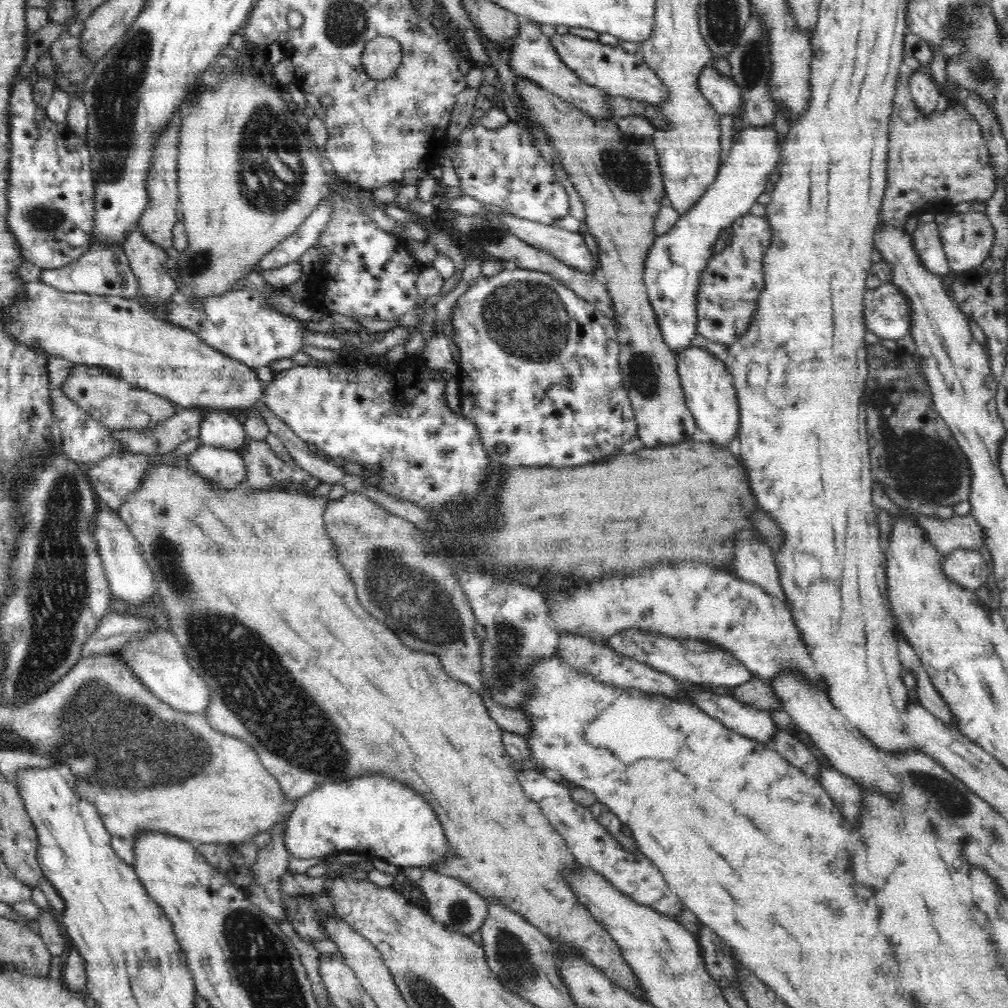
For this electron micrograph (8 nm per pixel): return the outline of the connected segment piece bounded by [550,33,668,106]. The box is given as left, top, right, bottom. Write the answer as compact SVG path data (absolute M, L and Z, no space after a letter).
M556 33L550 38L550 42L562 62L569 66L578 77L586 84L605 90L608 95L636 99L652 106L658 106L667 99L667 88L656 73L642 60L643 54L640 51L629 53L619 45L611 46L603 44L598 39L588 40L571 33Z

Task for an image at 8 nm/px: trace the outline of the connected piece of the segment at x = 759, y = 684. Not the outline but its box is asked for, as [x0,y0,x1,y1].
[730,678,781,712]

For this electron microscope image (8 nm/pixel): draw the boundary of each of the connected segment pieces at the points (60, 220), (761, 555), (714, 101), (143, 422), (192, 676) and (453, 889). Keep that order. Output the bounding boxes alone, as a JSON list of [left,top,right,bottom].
[[8,80,94,270],[730,530,786,602],[697,65,742,117],[60,365,180,430],[118,627,210,714],[400,867,488,935]]

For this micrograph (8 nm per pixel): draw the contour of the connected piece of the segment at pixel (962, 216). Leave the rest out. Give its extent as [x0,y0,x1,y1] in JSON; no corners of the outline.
[939,210,994,273]

